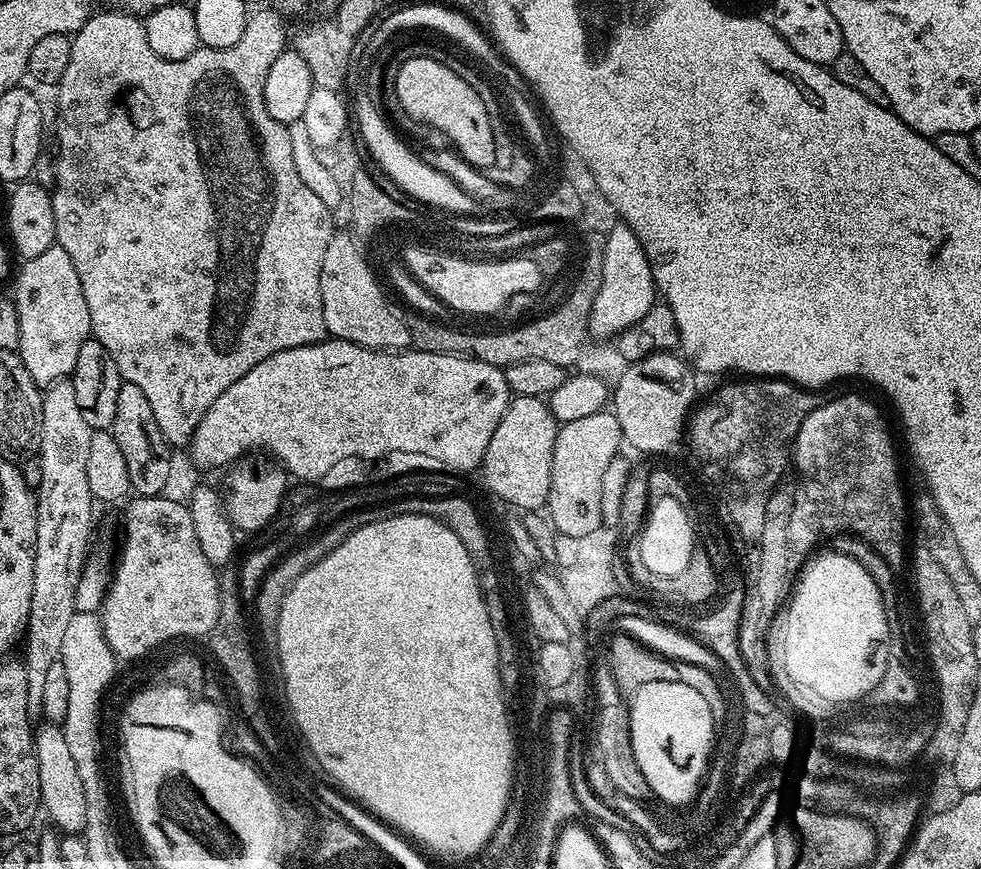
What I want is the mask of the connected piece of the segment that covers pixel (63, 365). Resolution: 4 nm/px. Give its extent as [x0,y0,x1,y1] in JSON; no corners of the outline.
[14,243,92,386]

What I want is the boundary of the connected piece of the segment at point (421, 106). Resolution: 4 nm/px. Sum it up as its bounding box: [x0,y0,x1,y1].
[395,57,495,170]

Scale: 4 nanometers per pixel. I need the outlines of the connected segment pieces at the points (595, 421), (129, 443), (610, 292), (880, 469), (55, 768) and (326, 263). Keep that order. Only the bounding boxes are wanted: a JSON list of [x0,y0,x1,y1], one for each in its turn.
[[546,410,622,538],[110,383,173,496],[588,222,657,338],[792,396,910,568],[35,722,86,834],[319,230,411,351]]

